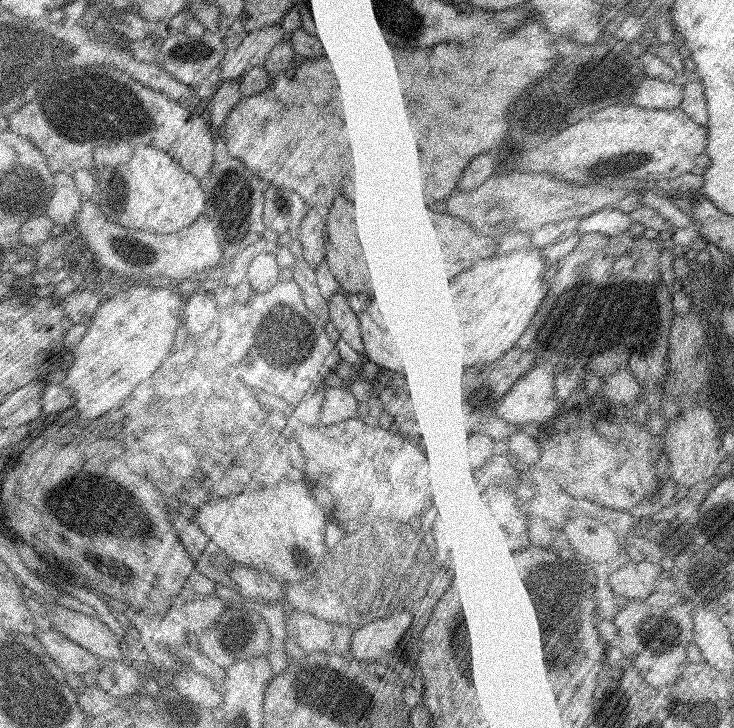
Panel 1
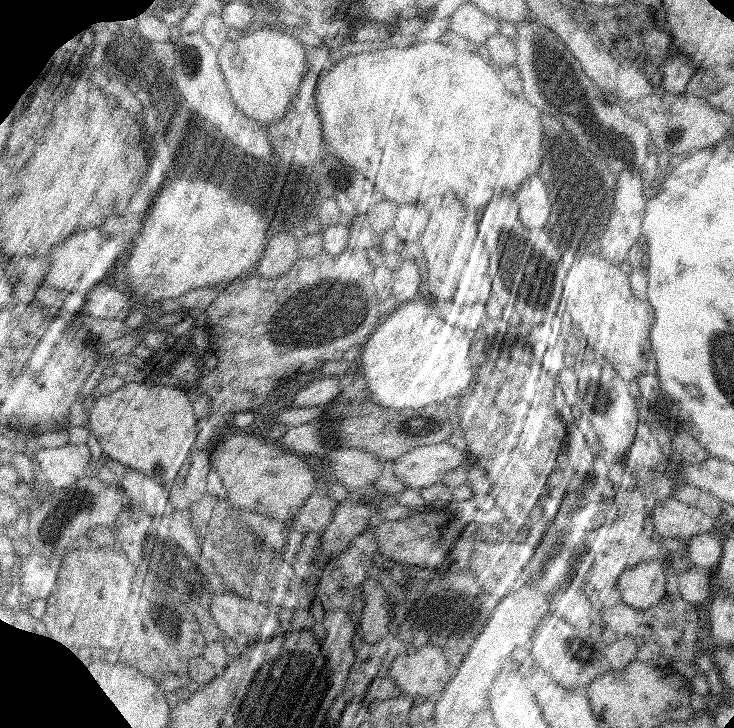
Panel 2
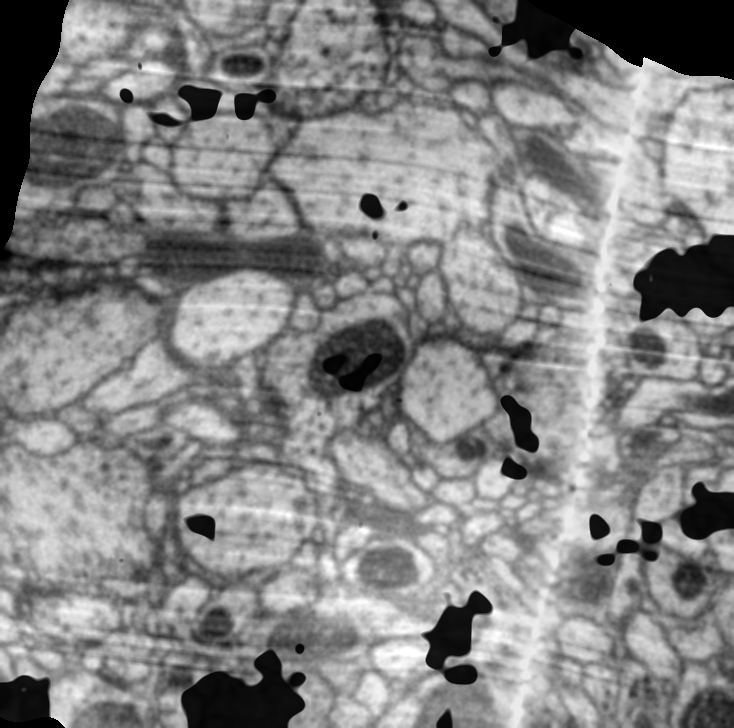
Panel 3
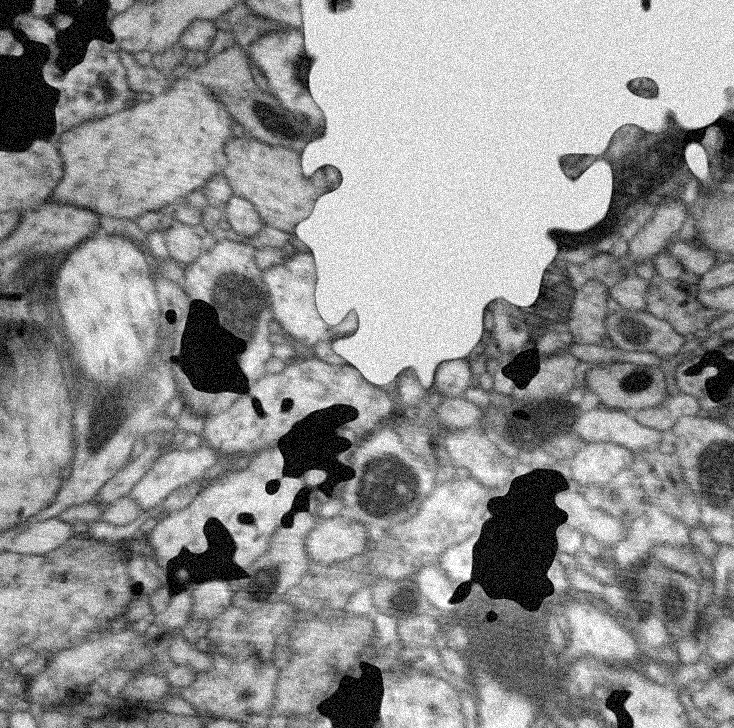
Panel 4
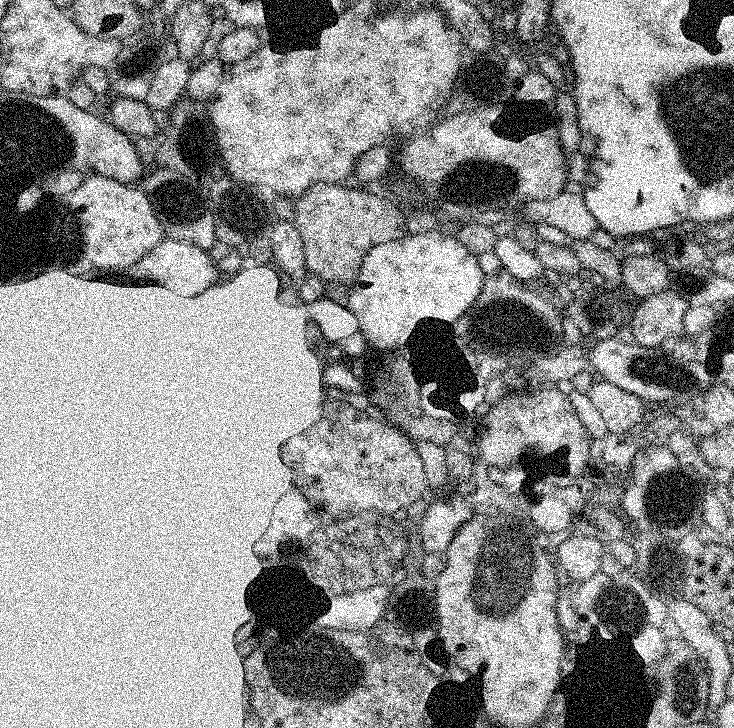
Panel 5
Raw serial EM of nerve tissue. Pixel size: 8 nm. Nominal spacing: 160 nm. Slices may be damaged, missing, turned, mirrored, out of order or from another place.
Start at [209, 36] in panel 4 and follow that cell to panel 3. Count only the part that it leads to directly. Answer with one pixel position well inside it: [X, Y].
[476, 98]

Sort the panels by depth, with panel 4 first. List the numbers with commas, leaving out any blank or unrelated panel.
4, 3, 2, 1, 5

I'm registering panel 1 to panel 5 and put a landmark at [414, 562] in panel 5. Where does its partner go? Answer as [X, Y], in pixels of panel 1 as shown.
[414, 584]

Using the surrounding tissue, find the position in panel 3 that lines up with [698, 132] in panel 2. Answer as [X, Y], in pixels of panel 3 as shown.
[674, 85]

